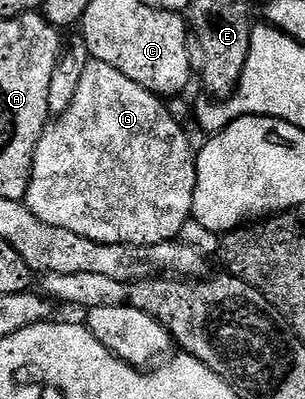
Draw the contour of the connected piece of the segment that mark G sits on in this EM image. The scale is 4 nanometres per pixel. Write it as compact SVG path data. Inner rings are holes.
M90 60L86 64L86 73L78 84L78 92L70 103L70 108L62 112L55 120L49 121L44 127L44 134L38 140L38 148L32 161L32 179L28 185L26 205L38 216L38 220L46 220L46 224L54 224L54 228L66 228L70 232L78 232L78 236L86 236L86 240L94 240L102 244L130 244L131 246L149 246L171 242L179 235L180 229L192 218L192 205L196 191L196 159L194 146L188 139L181 123L173 116L167 105L163 106L161 99L150 93L142 84L134 84L130 76L122 76L118 68L110 68L110 64L102 64Z

